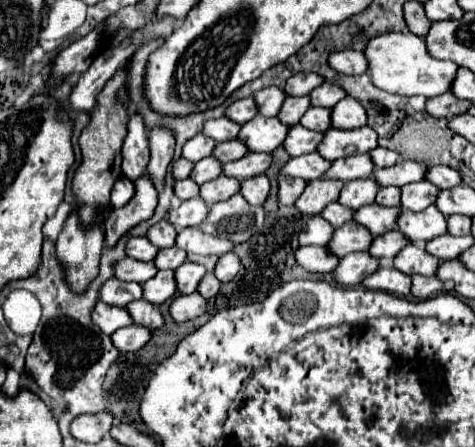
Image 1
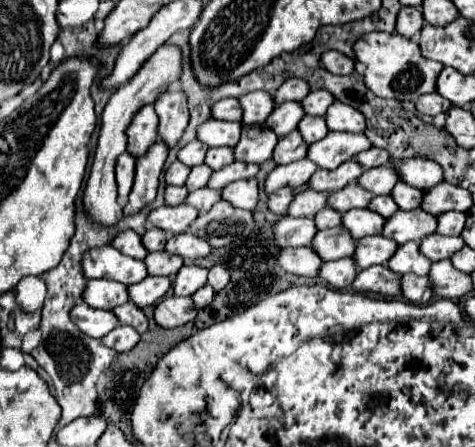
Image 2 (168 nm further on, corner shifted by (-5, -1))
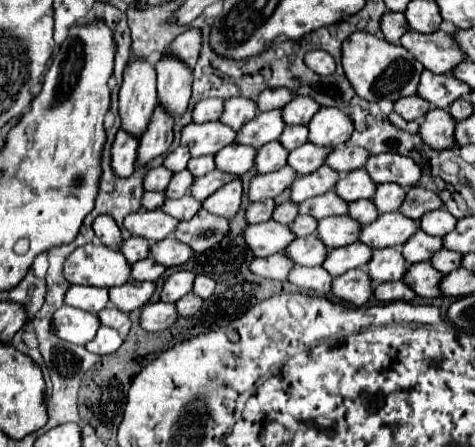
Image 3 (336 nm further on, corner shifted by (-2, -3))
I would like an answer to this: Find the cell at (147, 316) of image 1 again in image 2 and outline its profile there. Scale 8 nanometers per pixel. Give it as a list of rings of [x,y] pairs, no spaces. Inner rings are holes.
[[[129,301],[129,303],[125,303],[125,305],[115,307],[115,309],[113,309],[113,313],[117,315],[119,323],[135,327],[141,335],[149,329],[149,321],[147,321],[145,313],[143,313],[139,307],[135,307],[135,303],[131,303],[131,301]]]

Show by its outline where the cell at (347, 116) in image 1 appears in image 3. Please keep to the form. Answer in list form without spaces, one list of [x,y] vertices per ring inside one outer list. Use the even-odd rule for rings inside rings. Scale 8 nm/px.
[[[324,107],[308,123],[308,141],[320,147],[338,147],[352,135],[352,121],[336,107]]]

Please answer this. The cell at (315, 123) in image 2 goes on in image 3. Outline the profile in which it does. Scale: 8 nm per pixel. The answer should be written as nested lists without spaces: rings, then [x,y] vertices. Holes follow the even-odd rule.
[[[288,125],[288,127],[284,127],[284,133],[280,135],[278,141],[280,141],[280,145],[284,145],[284,149],[292,151],[292,149],[296,149],[308,141],[308,127]]]

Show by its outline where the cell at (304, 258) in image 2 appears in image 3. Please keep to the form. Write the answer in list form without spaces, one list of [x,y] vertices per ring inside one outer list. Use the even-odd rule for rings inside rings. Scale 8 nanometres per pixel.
[[[274,253],[272,257],[266,259],[254,259],[250,263],[252,273],[264,279],[274,279],[274,281],[284,281],[292,269],[292,261],[284,253]]]

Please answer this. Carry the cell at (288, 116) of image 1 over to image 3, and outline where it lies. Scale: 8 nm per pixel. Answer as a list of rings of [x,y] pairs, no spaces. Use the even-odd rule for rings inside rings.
[[[280,109],[258,113],[252,121],[244,123],[242,129],[236,133],[236,143],[252,145],[258,149],[258,147],[278,139],[282,129],[284,129],[284,121],[282,121]]]

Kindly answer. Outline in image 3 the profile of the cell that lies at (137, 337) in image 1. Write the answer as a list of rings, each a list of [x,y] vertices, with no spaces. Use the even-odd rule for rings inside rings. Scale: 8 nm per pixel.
[[[100,327],[96,337],[86,345],[86,349],[96,355],[108,355],[108,353],[114,353],[120,345],[122,345],[122,337],[116,333],[116,329]]]

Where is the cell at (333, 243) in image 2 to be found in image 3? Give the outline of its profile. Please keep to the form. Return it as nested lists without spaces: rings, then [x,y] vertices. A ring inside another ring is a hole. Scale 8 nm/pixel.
[[[314,235],[296,237],[292,241],[292,245],[288,245],[288,249],[284,249],[284,255],[290,257],[290,261],[294,261],[296,265],[306,265],[306,267],[322,265],[326,253],[328,253],[328,249]]]

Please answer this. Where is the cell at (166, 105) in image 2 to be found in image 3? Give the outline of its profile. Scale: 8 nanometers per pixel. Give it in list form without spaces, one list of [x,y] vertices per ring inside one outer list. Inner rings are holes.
[[[164,53],[156,63],[158,73],[158,97],[164,109],[172,115],[182,115],[190,101],[192,71],[174,53]]]

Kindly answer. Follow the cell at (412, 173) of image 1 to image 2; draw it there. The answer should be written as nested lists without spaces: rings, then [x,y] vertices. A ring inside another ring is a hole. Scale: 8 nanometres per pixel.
[[[381,165],[381,167],[367,169],[357,179],[357,183],[363,185],[373,195],[389,195],[397,181],[401,181],[401,179],[395,175],[395,167],[391,167],[391,165]]]

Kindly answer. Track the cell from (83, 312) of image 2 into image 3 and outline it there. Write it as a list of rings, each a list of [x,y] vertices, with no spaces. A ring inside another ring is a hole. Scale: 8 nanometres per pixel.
[[[62,305],[54,315],[52,315],[52,331],[56,337],[76,343],[76,345],[86,345],[88,341],[94,339],[96,331],[100,327],[100,321],[92,313],[84,313],[80,309]]]

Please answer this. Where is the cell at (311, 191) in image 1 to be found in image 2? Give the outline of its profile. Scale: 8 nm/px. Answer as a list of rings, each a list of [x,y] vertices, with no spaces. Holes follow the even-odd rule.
[[[305,189],[299,191],[293,199],[293,203],[289,205],[287,215],[291,217],[315,217],[315,213],[319,213],[321,209],[327,207],[327,195],[329,193],[319,193],[313,189]]]

